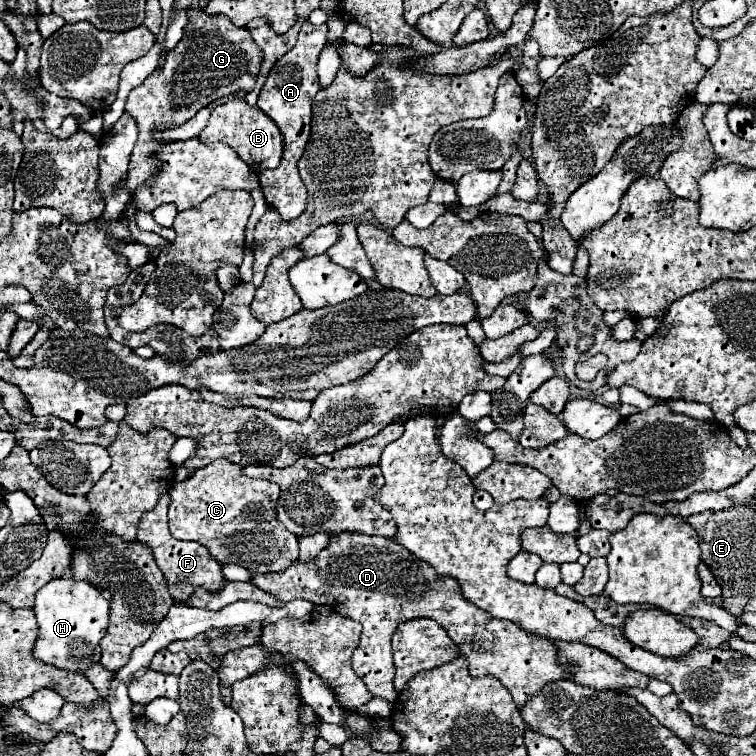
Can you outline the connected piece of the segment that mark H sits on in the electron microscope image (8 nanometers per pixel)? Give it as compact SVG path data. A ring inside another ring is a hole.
M71 577L53 579L37 591L33 609L39 623L39 639L35 643L33 655L39 661L77 673L83 673L87 667L99 663L99 641L107 633L109 601L93 585L85 581L75 581Z

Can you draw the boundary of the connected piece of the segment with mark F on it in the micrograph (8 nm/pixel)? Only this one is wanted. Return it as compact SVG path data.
M169 493L159 497L159 503L155 505L153 511L145 513L143 519L139 521L137 527L137 539L141 543L145 543L147 547L153 549L155 553L155 561L157 567L163 571L167 583L169 583L169 591L173 595L173 599L177 603L185 603L189 599L189 595L197 589L197 587L205 587L207 591L217 591L223 587L225 579L221 575L221 563L217 563L215 559L209 557L207 549L203 549L199 543L195 541L177 541L167 527L167 507L171 503Z

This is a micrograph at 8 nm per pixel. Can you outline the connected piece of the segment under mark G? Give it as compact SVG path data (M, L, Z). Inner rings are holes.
M189 9L187 11L187 27L185 27L185 35L183 39L175 45L175 49L171 49L167 53L165 65L157 71L153 71L139 87L135 87L135 91L129 93L127 97L127 105L125 111L137 121L139 125L139 141L133 149L131 155L131 163L129 163L129 173L127 179L121 181L121 189L127 191L135 191L139 185L143 185L147 179L151 179L153 175L157 175L159 171L159 161L153 155L153 151L157 151L159 143L153 141L153 131L163 129L163 127L173 127L173 125L181 125L185 121L189 121L199 109L215 103L221 97L229 97L235 95L239 91L247 93L251 91L251 87L255 87L255 79L259 73L259 67L263 63L263 51L259 51L259 45L251 39L251 33L245 27L235 27L225 15L207 15L203 9Z

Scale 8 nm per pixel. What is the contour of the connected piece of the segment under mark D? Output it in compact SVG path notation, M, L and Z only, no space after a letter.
M363 533L335 535L335 539L331 539L329 545L311 563L297 561L295 565L287 567L287 571L279 571L279 573L267 573L267 575L253 573L251 583L255 583L255 587L261 587L263 591L275 595L275 599L279 599L281 603L287 603L293 599L305 599L305 601L311 601L313 605L327 605L335 613L341 613L347 619L359 621L363 625L363 635L361 635L361 643L359 643L357 651L353 653L353 671L365 681L367 689L373 695L383 697L387 701L397 699L397 691L393 689L395 667L393 667L393 657L391 657L391 637L399 623L417 619L417 617L427 617L427 619L439 621L449 631L449 637L453 641L457 641L461 655L467 657L469 673L473 677L491 675L491 677L499 679L513 695L513 701L517 703L517 707L521 707L531 695L539 693L543 685L547 685L551 681L573 677L571 669L557 661L557 647L549 639L531 635L515 623L491 617L487 611L479 609L475 603L471 603L463 597L461 587L455 579L451 579L449 575L439 575L433 567L429 567L429 563L415 559L415 555L411 555L411 551L407 551L403 545L399 545L387 537L375 537L375 535L367 537Z

